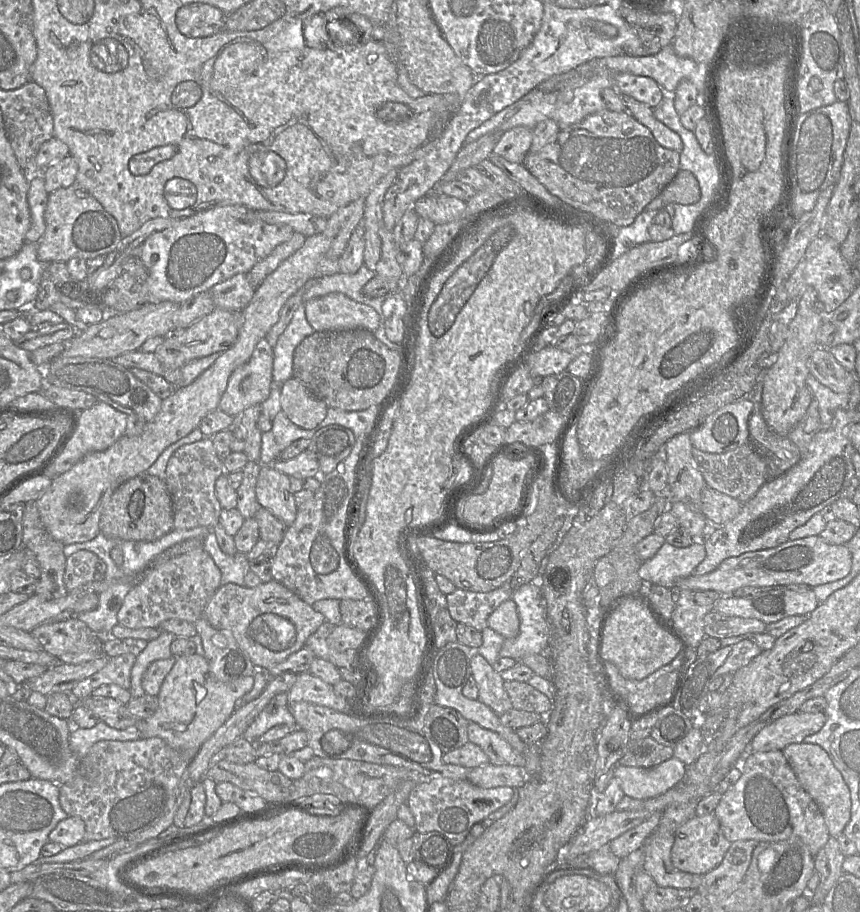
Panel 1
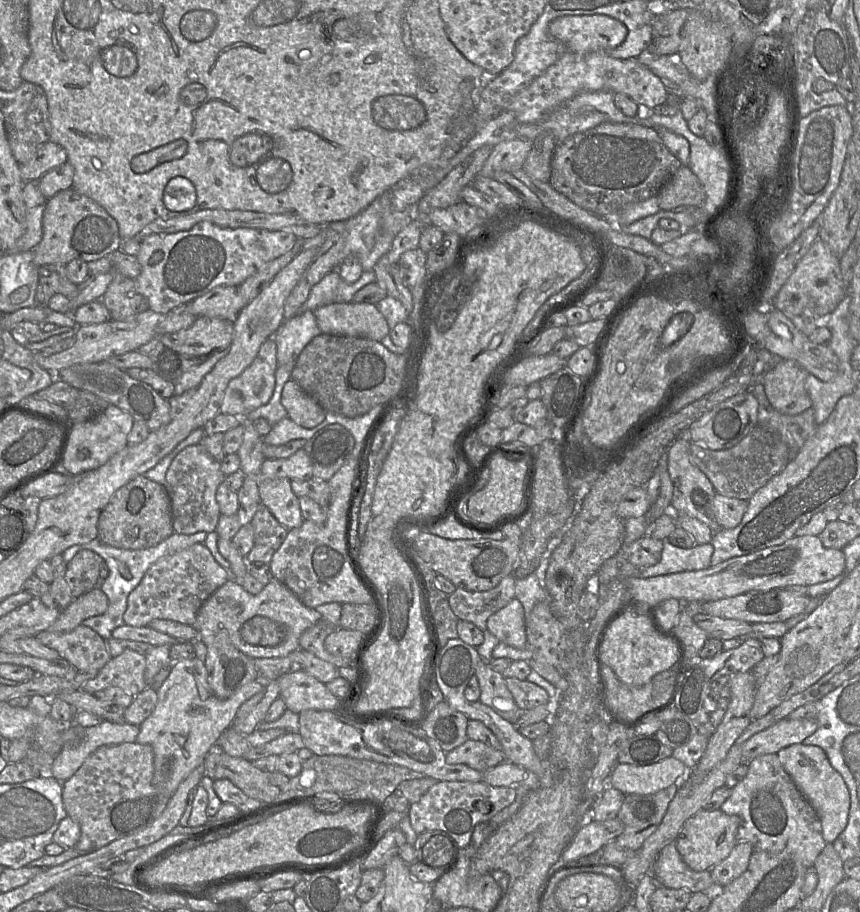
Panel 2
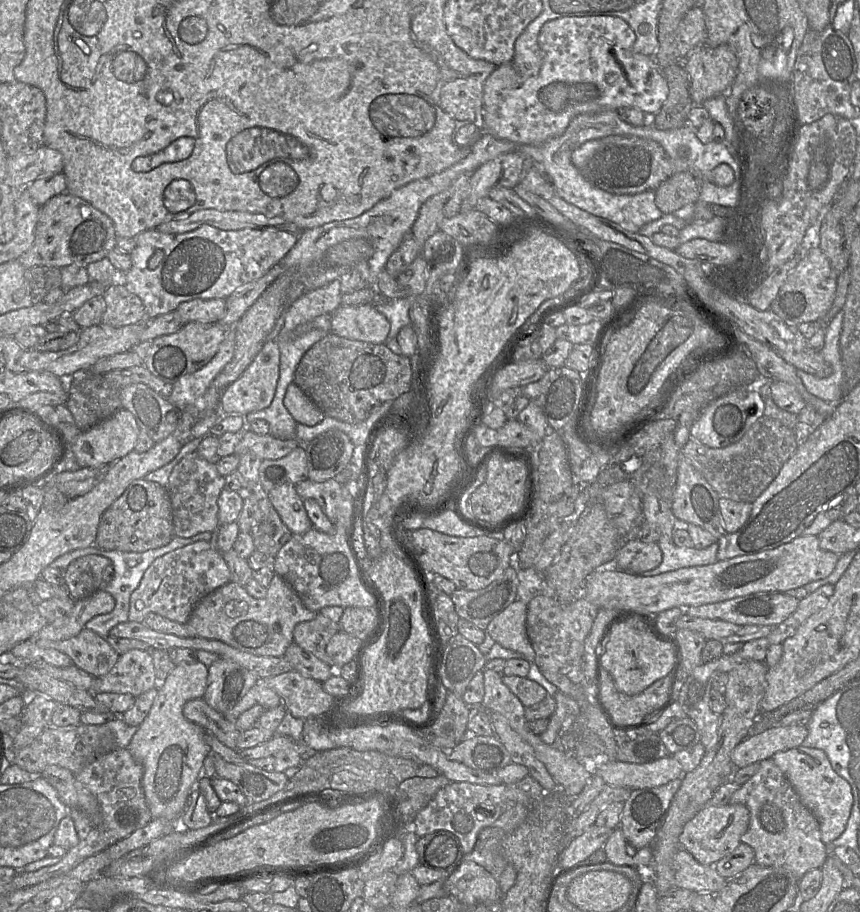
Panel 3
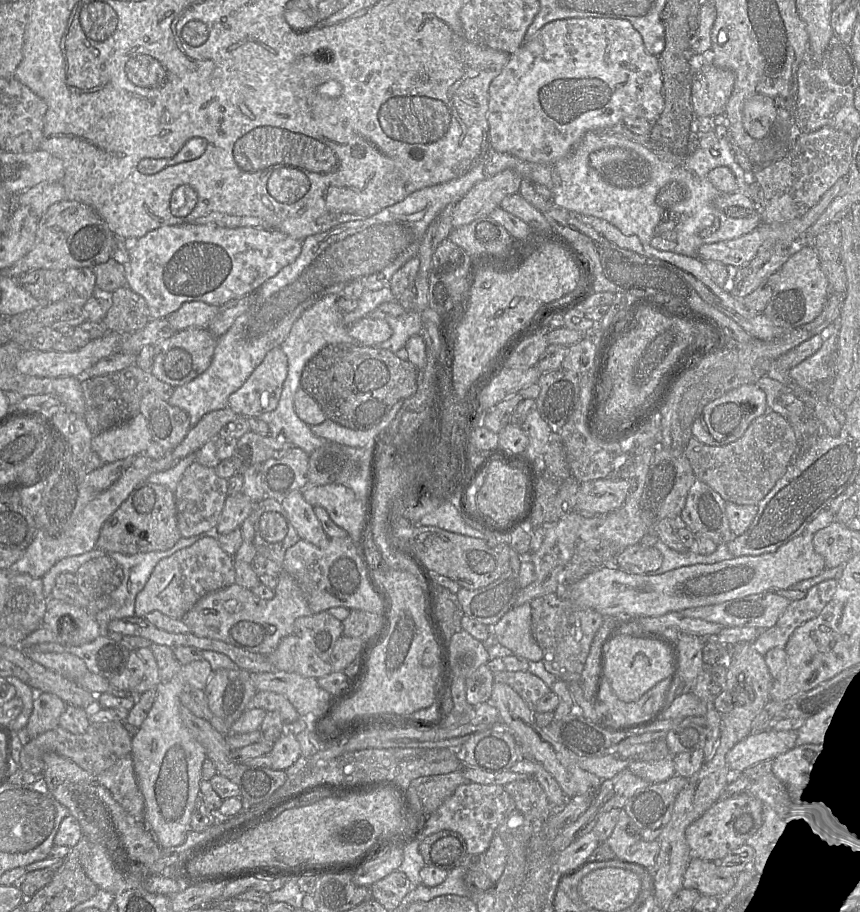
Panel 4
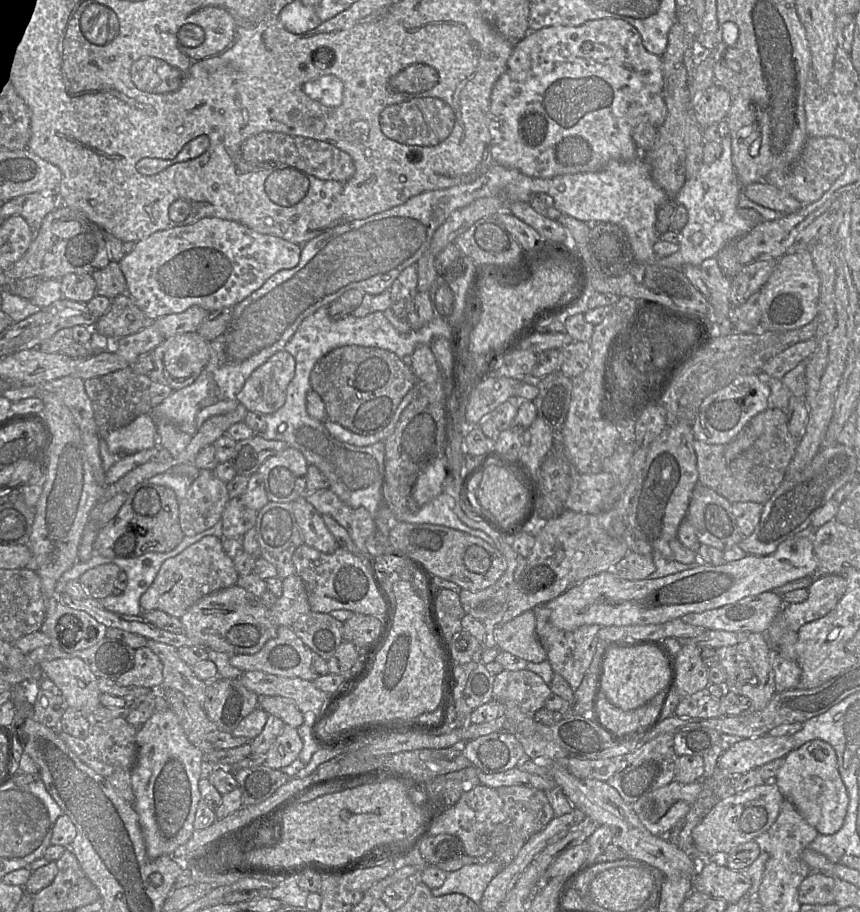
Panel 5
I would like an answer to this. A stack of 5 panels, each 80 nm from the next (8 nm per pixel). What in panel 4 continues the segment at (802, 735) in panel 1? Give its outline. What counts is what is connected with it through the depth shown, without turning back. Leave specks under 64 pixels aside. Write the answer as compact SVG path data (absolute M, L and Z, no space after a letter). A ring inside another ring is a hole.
M772 728L760 733L750 733L727 754L726 761L732 774L741 774L748 767L777 756L797 746L798 732L776 731Z

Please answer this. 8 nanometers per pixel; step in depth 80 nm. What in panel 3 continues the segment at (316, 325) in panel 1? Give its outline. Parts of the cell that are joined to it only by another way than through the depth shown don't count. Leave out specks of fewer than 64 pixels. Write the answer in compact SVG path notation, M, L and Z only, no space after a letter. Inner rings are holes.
M374 304L339 306L331 314L330 333L350 340L385 343L390 323Z

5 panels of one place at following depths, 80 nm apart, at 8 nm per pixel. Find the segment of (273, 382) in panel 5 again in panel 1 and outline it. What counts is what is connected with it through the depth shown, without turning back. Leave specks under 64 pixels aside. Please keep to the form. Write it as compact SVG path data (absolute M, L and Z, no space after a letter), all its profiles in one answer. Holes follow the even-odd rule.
M261 339L247 362L230 375L219 408L237 416L253 405L261 405L270 395L273 386L274 351L268 341Z

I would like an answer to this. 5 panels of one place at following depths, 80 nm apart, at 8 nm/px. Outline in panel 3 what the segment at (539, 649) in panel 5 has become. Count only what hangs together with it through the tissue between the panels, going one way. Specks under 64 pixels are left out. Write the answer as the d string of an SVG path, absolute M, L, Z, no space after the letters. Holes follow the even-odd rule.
M516 599L490 621L486 630L496 643L534 662L535 651L527 636L526 618L527 604Z

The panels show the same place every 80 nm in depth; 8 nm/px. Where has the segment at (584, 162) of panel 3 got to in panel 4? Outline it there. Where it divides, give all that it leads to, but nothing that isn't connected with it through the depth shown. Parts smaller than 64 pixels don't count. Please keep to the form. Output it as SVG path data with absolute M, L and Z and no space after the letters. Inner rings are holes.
M608 148L592 152L589 164L610 185L633 188L646 183L651 176L647 161L625 148Z

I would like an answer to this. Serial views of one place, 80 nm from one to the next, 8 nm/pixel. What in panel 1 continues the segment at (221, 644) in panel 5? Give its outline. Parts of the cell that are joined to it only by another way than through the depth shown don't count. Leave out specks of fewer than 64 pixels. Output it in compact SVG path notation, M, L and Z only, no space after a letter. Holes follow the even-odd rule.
M274 579L253 588L233 583L221 585L206 605L202 616L212 627L230 633L257 670L266 670L271 665L281 663L291 654L299 651L305 646L309 636L326 621L322 613L315 611L311 605Z

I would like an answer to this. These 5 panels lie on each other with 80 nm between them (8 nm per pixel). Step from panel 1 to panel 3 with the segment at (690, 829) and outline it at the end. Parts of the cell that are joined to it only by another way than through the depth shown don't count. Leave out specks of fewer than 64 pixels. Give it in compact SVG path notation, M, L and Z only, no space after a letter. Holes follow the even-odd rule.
M743 804L707 805L684 826L680 845L699 863L715 865L742 843L741 837L747 832L749 823L750 812Z

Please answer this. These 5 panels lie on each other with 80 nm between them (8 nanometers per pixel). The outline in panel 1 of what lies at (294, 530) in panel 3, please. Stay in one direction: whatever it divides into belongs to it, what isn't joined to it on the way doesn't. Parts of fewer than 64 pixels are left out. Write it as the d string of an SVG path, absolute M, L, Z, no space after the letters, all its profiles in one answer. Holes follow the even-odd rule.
M262 465L255 488L256 498L261 507L291 526L297 516L297 505L291 492L289 476L271 465Z

